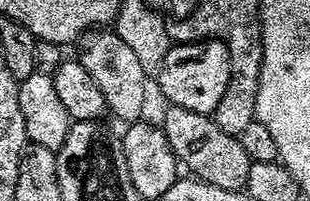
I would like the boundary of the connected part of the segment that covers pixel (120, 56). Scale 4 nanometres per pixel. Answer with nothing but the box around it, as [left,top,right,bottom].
[76,28,147,124]

